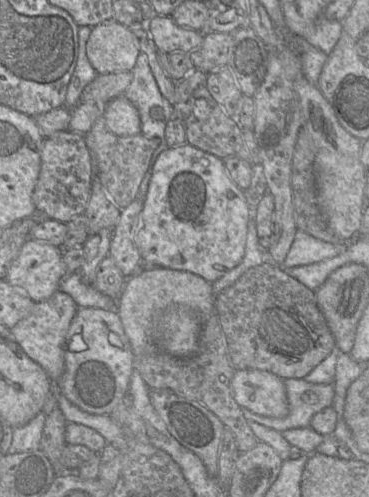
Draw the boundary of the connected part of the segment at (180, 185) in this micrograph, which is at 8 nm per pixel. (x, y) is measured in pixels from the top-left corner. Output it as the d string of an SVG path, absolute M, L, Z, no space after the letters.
M186 143L161 152L153 165L135 245L143 263L191 272L213 283L242 261L248 219L244 190L232 181L224 161Z

